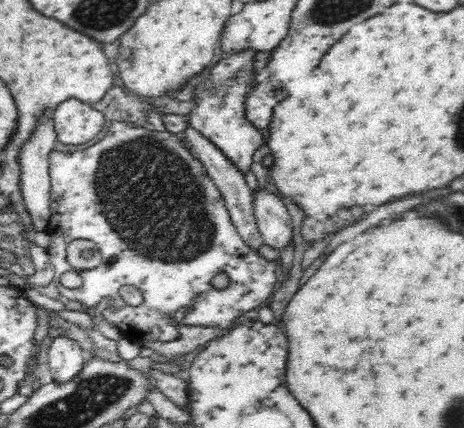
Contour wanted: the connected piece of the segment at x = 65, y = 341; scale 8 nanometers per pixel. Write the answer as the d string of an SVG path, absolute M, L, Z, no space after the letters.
M59 335L50 344L48 358L53 378L65 381L82 370L86 355L76 341Z

